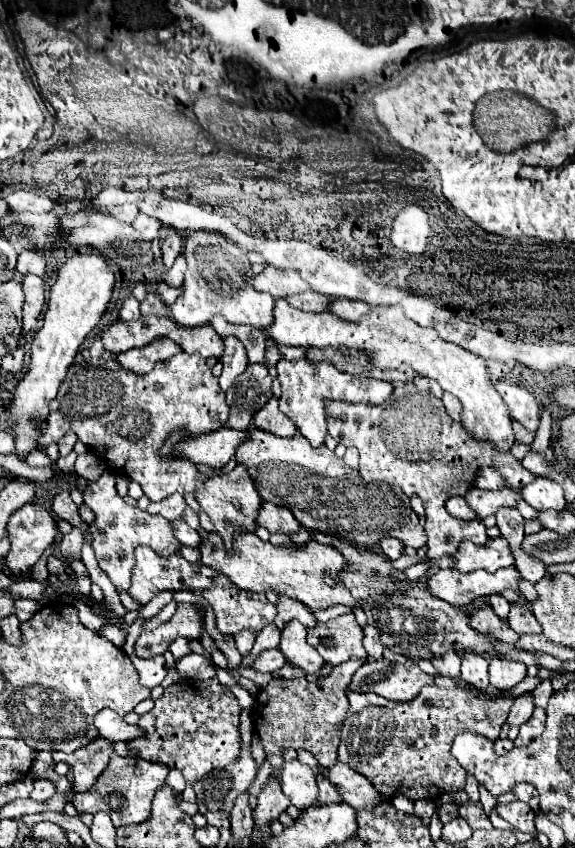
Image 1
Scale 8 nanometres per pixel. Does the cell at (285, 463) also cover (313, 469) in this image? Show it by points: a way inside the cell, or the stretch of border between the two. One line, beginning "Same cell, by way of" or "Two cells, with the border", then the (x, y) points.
Same cell, by way of (287, 468)

